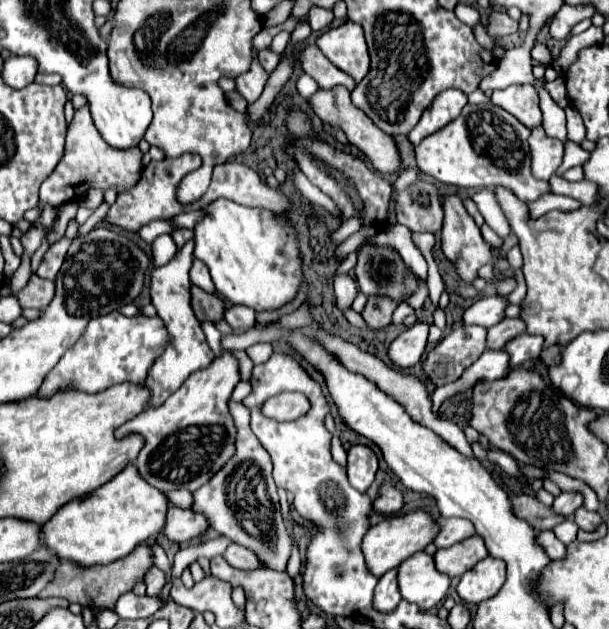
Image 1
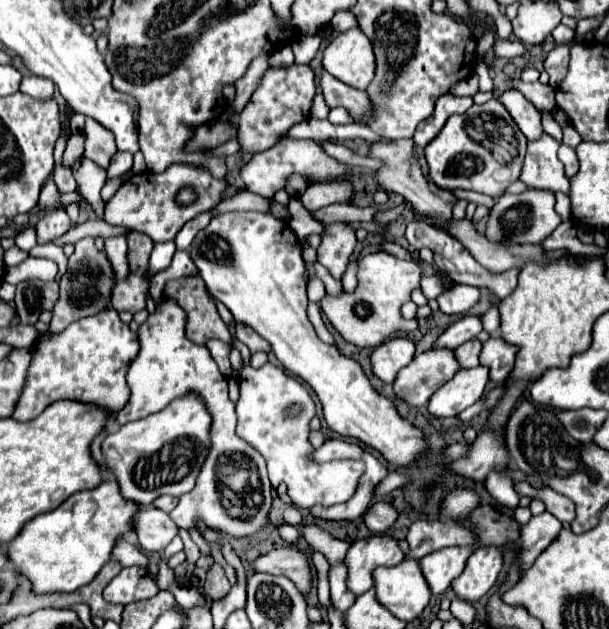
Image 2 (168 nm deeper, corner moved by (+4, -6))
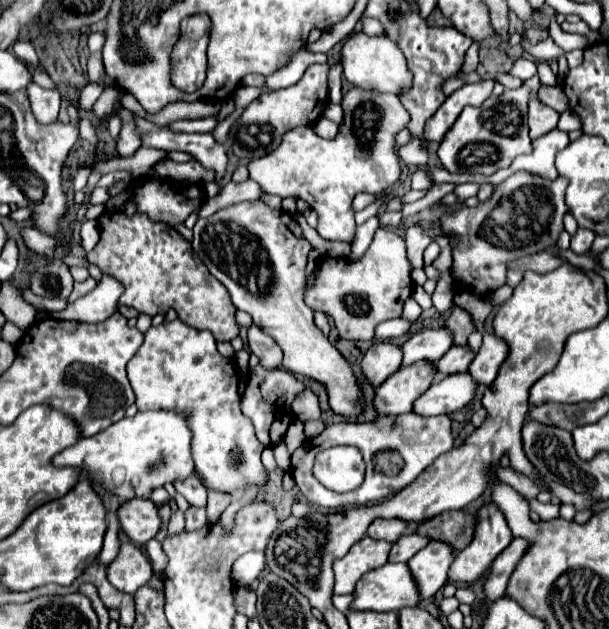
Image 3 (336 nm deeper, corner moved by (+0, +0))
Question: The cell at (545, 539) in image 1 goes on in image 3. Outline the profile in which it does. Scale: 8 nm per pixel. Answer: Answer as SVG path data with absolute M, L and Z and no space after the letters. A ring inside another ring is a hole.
M408 534L402 536L394 546L392 546L392 554L388 562L408 562L418 550L422 550L426 544L430 542L428 536L420 536L420 534Z

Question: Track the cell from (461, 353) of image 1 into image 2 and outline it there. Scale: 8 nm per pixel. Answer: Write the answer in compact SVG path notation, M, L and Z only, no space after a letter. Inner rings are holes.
M428 350L416 354L414 360L398 372L394 380L394 394L410 408L426 406L430 396L458 370L460 366L452 350Z

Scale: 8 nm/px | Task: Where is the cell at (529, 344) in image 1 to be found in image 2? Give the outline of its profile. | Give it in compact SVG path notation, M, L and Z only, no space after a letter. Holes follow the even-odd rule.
M490 338L482 342L480 364L488 366L492 382L500 384L508 378L514 366L514 358L516 358L516 346L506 344L502 338Z

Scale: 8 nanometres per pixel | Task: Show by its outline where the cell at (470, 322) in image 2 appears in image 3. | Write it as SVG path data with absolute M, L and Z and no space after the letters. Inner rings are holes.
M446 326L436 330L422 330L402 344L402 354L404 354L402 364L408 366L418 360L436 362L446 354L450 346L452 346L452 332Z

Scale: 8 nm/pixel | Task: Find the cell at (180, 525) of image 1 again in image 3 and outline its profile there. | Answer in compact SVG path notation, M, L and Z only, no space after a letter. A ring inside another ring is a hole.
M134 498L122 504L118 510L118 518L124 534L138 544L146 544L148 540L152 540L162 526L158 506L152 500L144 498Z

